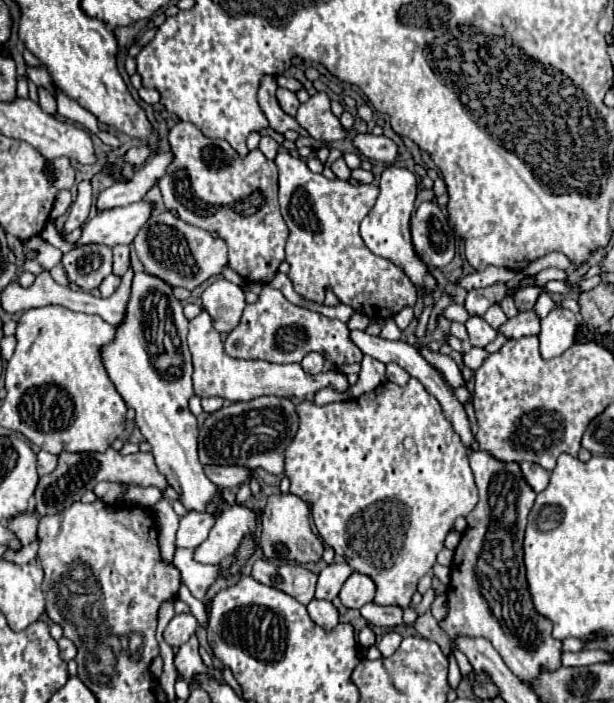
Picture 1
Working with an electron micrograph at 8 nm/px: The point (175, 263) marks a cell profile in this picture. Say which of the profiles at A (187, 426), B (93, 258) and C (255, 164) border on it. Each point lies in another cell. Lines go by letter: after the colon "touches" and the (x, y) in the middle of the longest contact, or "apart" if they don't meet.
A: touches (160, 278)
B: apart
C: touches (193, 224)

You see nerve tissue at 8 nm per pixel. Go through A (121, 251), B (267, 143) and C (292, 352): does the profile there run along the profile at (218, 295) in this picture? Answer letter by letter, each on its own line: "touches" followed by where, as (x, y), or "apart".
A: apart
B: apart
C: touches (239, 321)

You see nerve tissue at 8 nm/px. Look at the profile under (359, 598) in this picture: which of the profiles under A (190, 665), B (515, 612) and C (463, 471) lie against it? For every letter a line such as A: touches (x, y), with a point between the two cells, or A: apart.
A: apart
B: apart
C: touches (371, 578)

